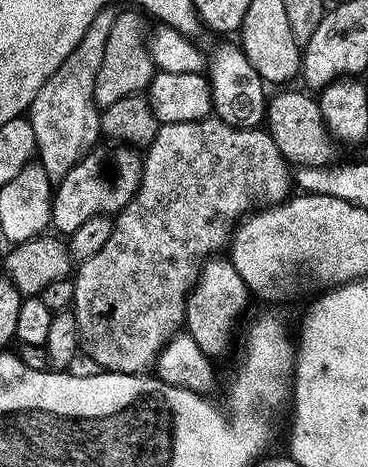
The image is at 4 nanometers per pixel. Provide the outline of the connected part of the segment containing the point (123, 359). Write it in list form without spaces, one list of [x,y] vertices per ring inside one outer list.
[[[217,116],[197,118],[191,122],[164,122],[156,132],[156,140],[145,147],[142,159],[142,179],[138,191],[131,198],[130,203],[114,218],[112,236],[108,236],[108,244],[96,252],[88,260],[84,260],[77,267],[74,279],[73,311],[78,324],[78,340],[83,355],[87,354],[95,362],[97,369],[112,374],[145,374],[155,369],[158,354],[166,343],[183,329],[186,320],[186,298],[190,289],[198,281],[202,273],[202,266],[206,261],[225,251],[230,245],[231,237],[243,218],[247,217],[255,208],[273,206],[285,202],[292,194],[292,172],[283,158],[280,148],[276,148],[276,140],[272,140],[269,130],[265,128],[251,128],[249,126],[233,126],[223,122]]]

